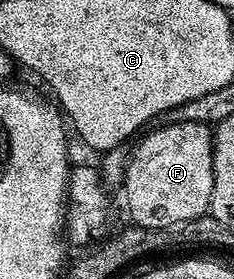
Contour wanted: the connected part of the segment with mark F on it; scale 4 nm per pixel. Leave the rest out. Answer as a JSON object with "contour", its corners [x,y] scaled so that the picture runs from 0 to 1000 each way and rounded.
{"contour":[[[842,434],[714,444],[688,462],[637,459],[577,509],[581,538],[560,538],[547,609],[530,616],[521,681],[547,763],[564,774],[560,803],[607,821],[735,821],[752,806],[786,806],[876,774],[906,731],[910,466]]]}

